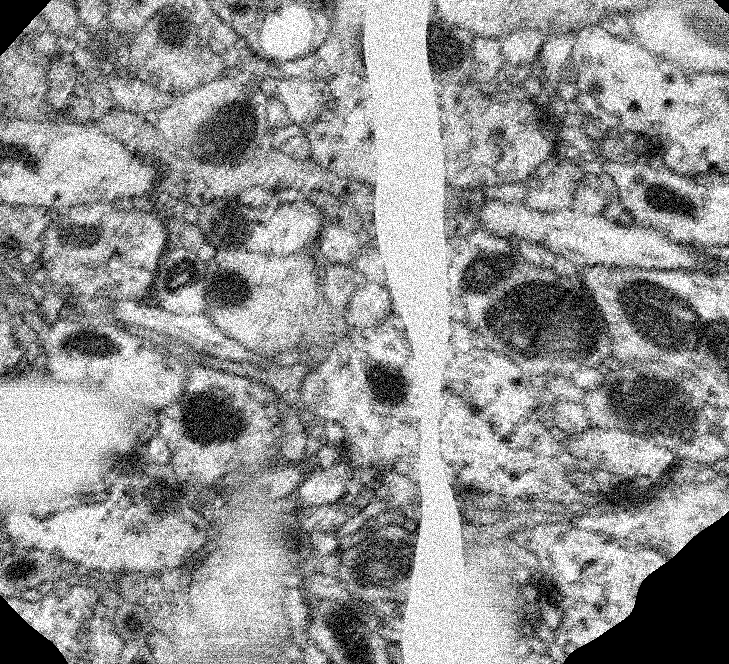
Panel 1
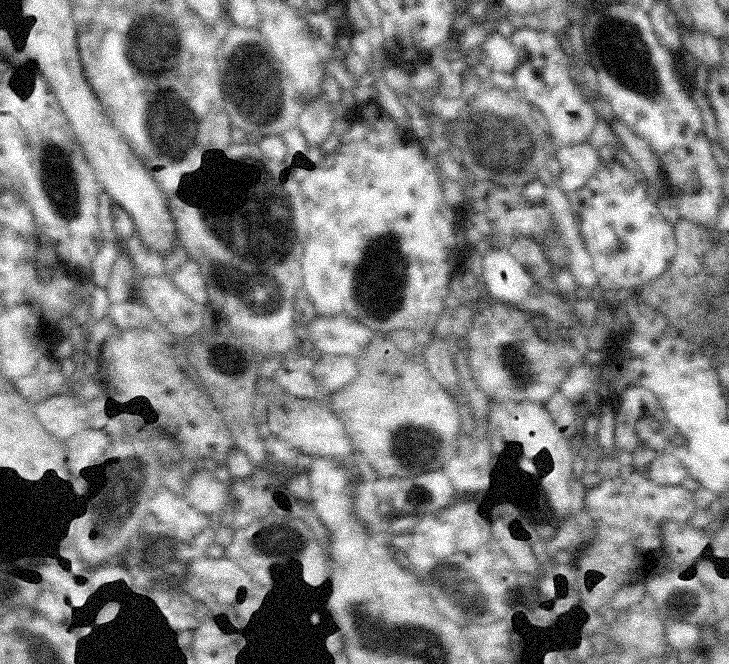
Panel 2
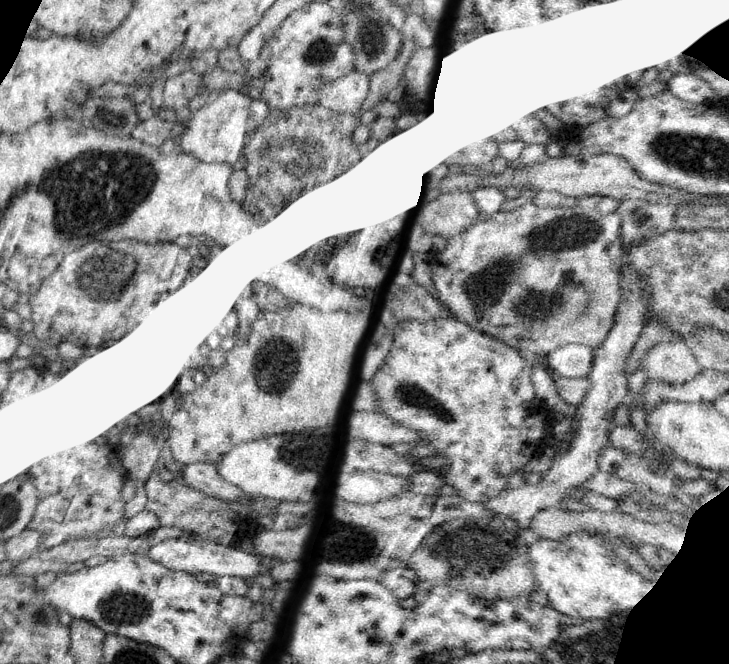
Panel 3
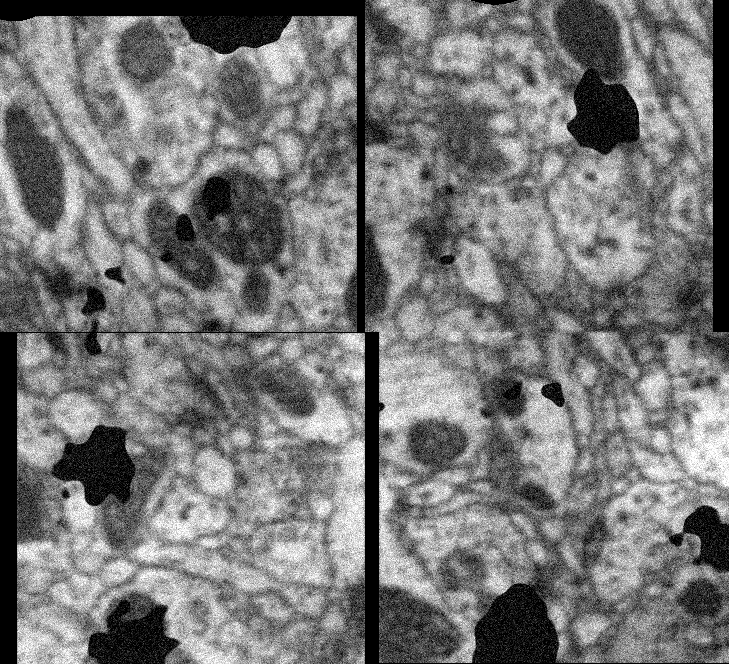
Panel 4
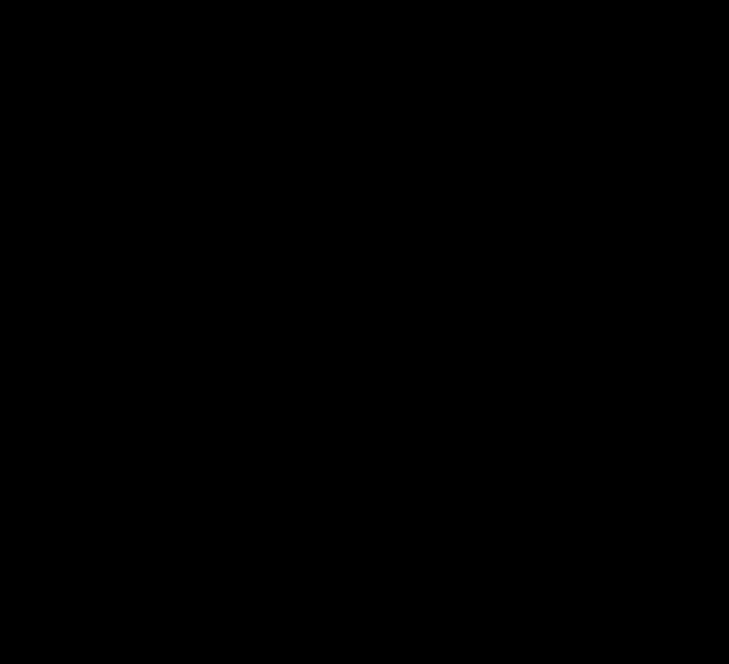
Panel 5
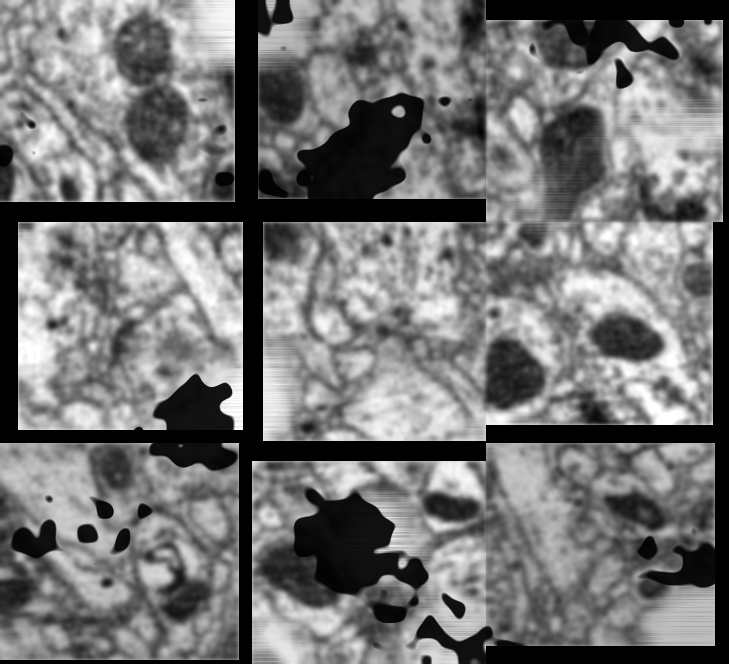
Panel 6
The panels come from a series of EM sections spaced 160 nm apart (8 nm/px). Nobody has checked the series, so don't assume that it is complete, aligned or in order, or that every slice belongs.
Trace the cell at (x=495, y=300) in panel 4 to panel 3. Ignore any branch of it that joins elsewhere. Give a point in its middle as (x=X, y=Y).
(x=363, y=488)

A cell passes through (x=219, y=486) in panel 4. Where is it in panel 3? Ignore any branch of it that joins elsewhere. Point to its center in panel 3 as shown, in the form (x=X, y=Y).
(x=347, y=94)

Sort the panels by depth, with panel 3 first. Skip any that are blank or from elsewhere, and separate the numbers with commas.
3, 4, 2, 1, 6

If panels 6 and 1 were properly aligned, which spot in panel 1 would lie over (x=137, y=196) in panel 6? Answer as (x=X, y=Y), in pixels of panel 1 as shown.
(x=606, y=245)

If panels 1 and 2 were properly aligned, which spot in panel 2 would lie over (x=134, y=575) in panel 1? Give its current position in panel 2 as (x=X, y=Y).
(x=679, y=323)

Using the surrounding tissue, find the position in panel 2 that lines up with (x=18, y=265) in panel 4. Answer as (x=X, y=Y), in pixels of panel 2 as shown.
(x=26, y=250)

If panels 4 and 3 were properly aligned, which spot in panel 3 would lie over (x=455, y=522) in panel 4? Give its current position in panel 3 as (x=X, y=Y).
(x=159, y=292)

